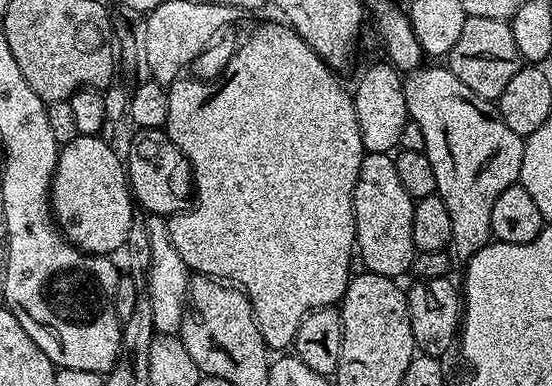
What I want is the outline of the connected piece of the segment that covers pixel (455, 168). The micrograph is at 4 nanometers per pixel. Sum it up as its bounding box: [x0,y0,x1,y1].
[404,67,525,263]

